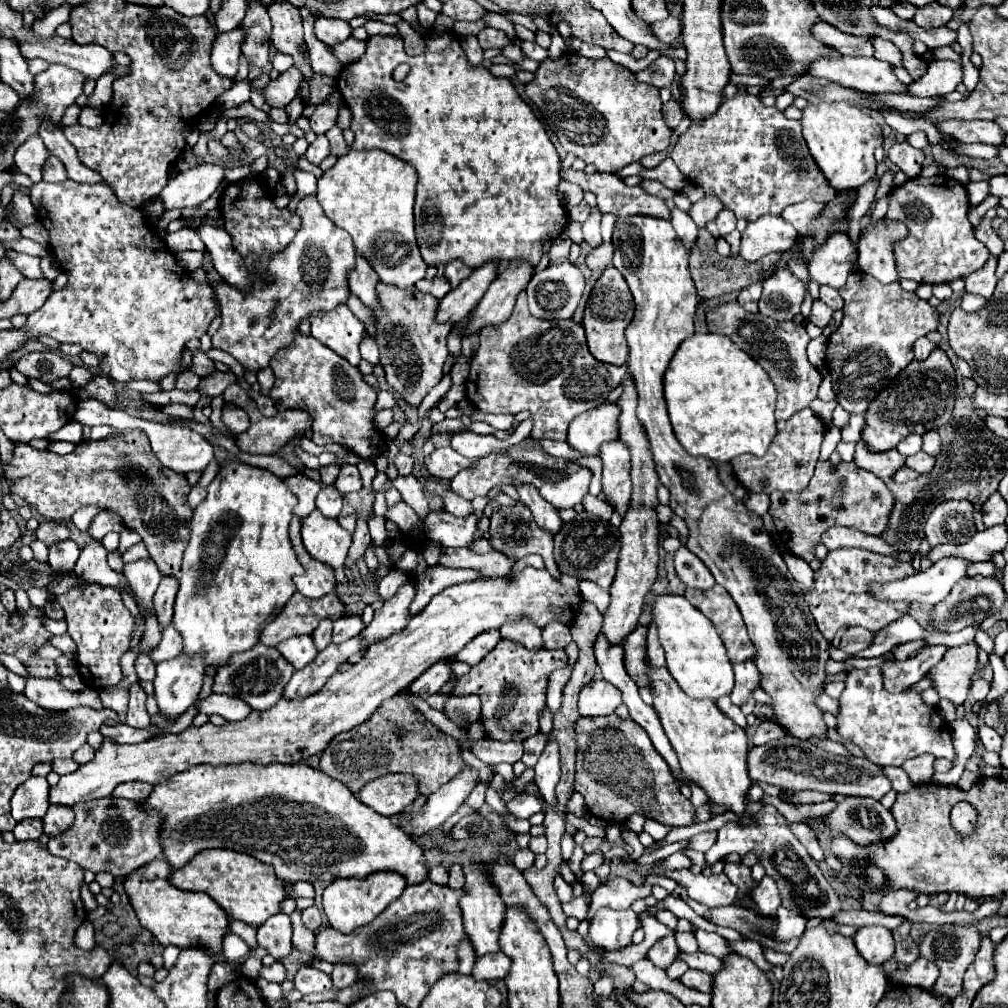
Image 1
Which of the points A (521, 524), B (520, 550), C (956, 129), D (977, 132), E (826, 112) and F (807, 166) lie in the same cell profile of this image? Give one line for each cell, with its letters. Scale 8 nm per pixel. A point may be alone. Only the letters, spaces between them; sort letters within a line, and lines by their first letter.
A B
C D
E
F

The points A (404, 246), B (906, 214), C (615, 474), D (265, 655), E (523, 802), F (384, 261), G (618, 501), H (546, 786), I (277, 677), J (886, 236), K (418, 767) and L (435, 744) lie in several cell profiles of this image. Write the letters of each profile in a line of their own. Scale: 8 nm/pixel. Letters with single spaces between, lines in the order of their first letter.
A F
B
C G
D I
E
H
J
K L

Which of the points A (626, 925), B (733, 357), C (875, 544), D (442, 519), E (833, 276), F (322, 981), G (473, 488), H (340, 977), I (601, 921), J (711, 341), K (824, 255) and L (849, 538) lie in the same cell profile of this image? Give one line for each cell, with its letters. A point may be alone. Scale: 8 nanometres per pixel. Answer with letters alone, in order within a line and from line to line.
A I
B J
C L
D
E K
F
G
H

